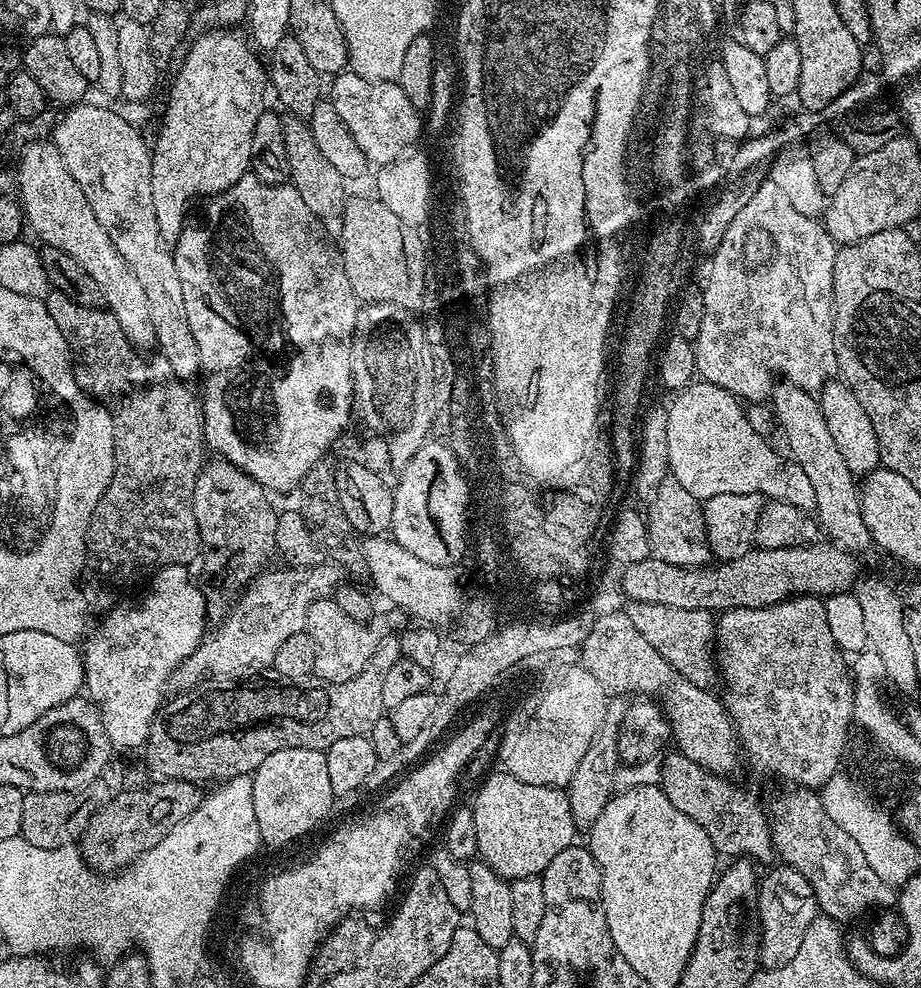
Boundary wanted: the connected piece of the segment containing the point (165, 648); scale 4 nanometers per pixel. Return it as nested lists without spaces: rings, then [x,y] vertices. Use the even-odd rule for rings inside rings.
[[[181,564],[160,569],[139,597],[109,609],[103,622],[85,639],[85,689],[99,709],[115,749],[141,749],[147,743],[152,723],[165,703],[164,690],[171,676],[203,640],[206,602],[188,571]]]

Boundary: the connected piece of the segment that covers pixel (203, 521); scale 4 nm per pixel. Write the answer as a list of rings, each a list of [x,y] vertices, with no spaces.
[[[209,459],[200,470],[200,476],[194,486],[194,518],[198,518],[200,535],[199,559],[204,560],[205,570],[224,580],[228,588],[243,589],[251,585],[252,581],[265,571],[264,563],[276,552],[274,530],[278,512],[277,509],[272,509],[271,499],[273,500],[273,497],[267,488],[263,488],[257,480],[250,478],[241,468],[235,468],[226,459]]]

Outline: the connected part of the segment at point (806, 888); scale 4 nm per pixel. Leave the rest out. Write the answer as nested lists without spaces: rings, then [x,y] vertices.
[[[783,862],[777,863],[777,868],[772,868],[768,873],[763,873],[760,881],[760,968],[781,968],[786,966],[786,962],[792,961],[797,956],[799,948],[804,941],[806,930],[810,930],[810,922],[814,922],[814,918],[818,915],[816,907],[816,899],[814,898],[814,890],[810,890],[810,882],[806,882],[806,878],[802,878],[802,874],[798,874],[796,868],[791,868],[788,864]]]

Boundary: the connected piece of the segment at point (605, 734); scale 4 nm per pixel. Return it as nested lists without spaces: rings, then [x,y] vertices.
[[[609,699],[606,718],[602,726],[598,726],[598,734],[594,734],[594,742],[590,750],[586,750],[586,755],[582,758],[578,770],[574,770],[574,778],[570,778],[566,791],[570,802],[570,814],[574,814],[577,829],[592,829],[594,822],[598,822],[602,810],[606,810],[606,806],[617,791],[616,774],[622,767],[618,754],[618,730],[622,726],[622,718],[627,709],[628,704],[623,699]]]

